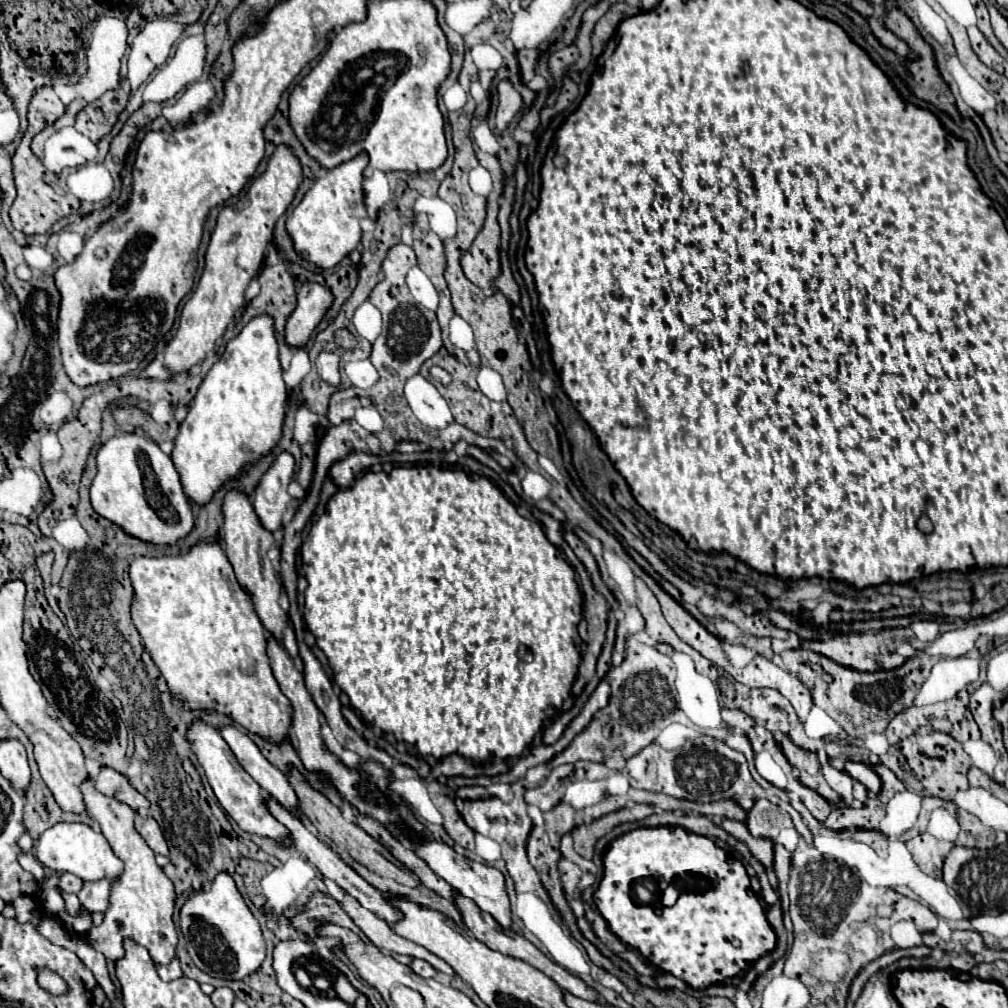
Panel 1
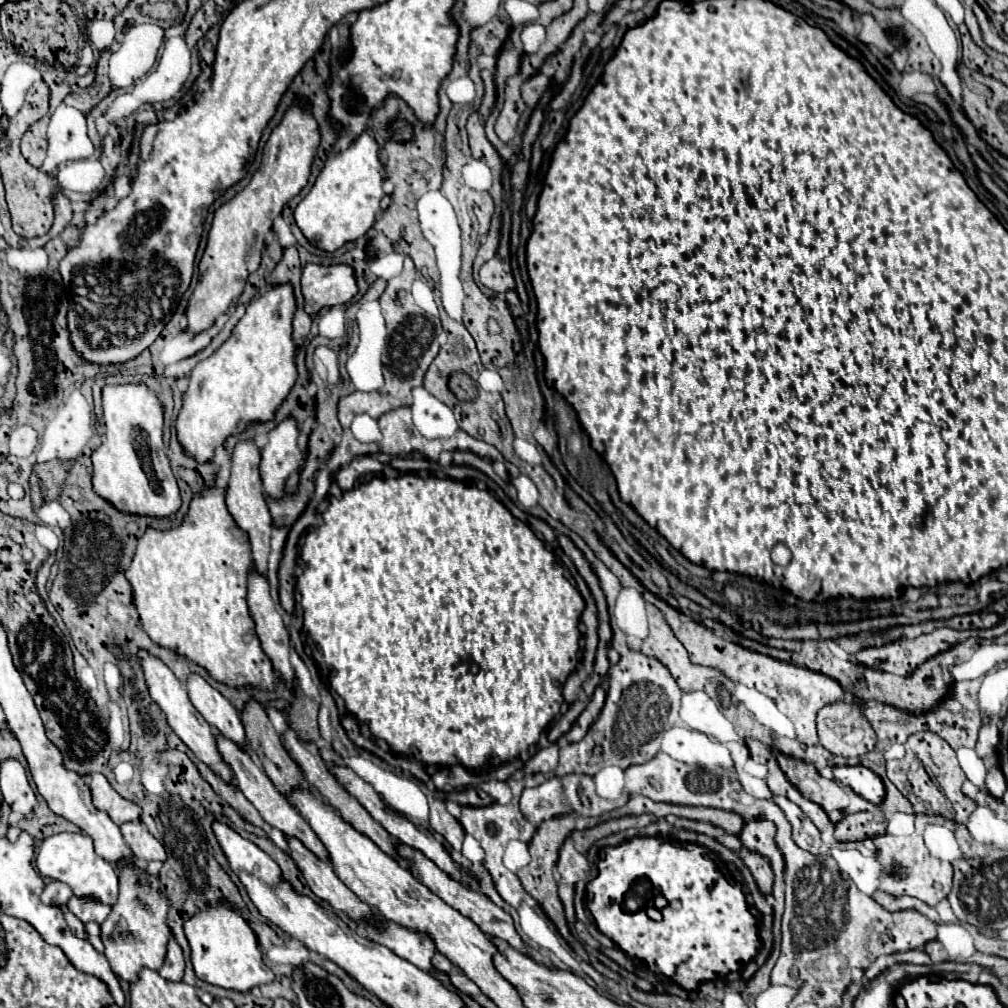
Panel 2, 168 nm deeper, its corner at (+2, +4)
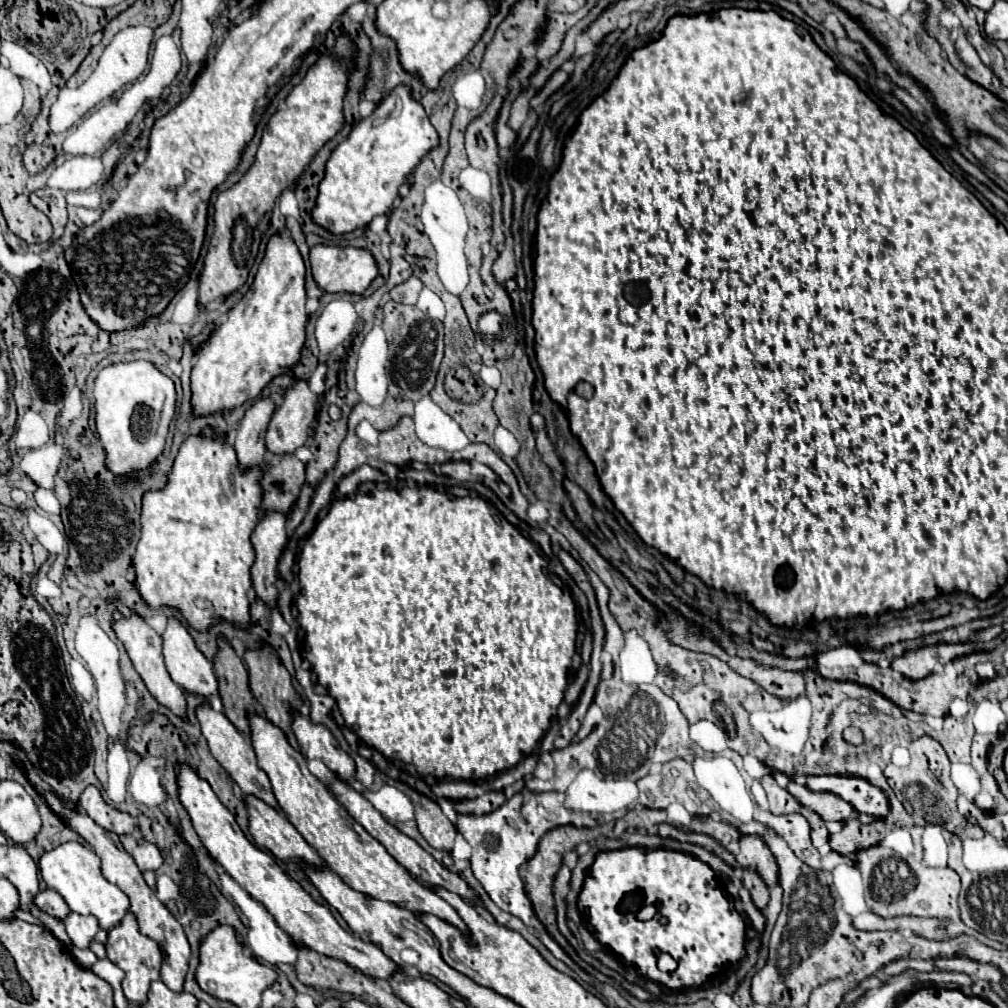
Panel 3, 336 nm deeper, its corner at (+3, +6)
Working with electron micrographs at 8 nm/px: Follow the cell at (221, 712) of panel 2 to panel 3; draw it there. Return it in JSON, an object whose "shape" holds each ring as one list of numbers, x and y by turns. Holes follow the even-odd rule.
{"shape":[[168,617,168,625,166,631,162,633,162,641,164,641,164,663,166,669,170,673,170,677,186,691,202,695,202,697,210,697,210,695,218,695,218,681,214,675,214,667,212,661,208,661,202,651,196,647,194,637,190,635,190,631,176,619,176,617]]}

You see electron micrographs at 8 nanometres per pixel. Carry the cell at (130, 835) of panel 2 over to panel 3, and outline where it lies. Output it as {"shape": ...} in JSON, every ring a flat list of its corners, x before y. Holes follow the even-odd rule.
{"shape":[[122,835,120,837,124,849,132,855,132,859,136,861,140,871,156,871,162,865,162,855,158,851,156,845,144,841,144,839,134,839,132,835]]}

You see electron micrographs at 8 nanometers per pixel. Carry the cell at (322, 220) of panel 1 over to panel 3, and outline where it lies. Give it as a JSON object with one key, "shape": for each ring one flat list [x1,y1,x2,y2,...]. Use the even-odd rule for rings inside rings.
{"shape":[[408,85,394,87,372,115,354,125,352,133,332,151,326,163,326,175,320,183,316,207,312,209,314,223,340,235,386,213,394,205,406,175,410,175,422,157,438,145,438,133,422,103,414,99,412,89]]}

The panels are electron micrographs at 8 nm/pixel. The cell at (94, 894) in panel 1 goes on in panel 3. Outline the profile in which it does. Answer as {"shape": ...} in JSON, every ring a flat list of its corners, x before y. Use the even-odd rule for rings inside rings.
{"shape":[[70,913,64,919,64,927,68,937,72,939,72,943,80,949,88,949,90,943,94,941,94,935,100,931,98,921,90,915,78,915,78,913]]}

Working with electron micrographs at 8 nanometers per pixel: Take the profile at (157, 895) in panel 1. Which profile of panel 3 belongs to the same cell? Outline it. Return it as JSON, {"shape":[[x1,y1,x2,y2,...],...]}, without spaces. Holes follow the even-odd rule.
{"shape":[[128,913,122,923,118,927,114,927,112,931,108,931,108,943,106,943,106,951,108,951,108,959,118,965,126,977,122,981,122,989,124,989,124,995,126,999,132,1003,132,1005,144,1005,146,1003,146,997,148,997,148,989,150,989,150,983,154,979,160,977,160,965,162,965,162,951,158,949,158,945,142,935,138,931,138,925,136,925,136,917,132,913]]}

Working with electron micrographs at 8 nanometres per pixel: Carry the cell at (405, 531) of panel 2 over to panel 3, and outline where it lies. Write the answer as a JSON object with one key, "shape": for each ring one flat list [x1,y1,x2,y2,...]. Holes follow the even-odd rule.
{"shape":[[404,487,402,491,376,489,372,495,334,501,300,553,298,585,300,593,296,607,298,623,304,631,304,653,318,683,336,701,344,725,386,759,394,759,396,753,396,757,402,763,412,765,420,777,432,775,436,779,450,777,472,781,510,769,536,749,542,735,548,731,552,717,556,717,558,705,568,687,568,667,576,653,576,603,564,591,562,581,552,573,548,561,540,555,534,543,522,537,488,501,480,497,452,499,432,487]]}

